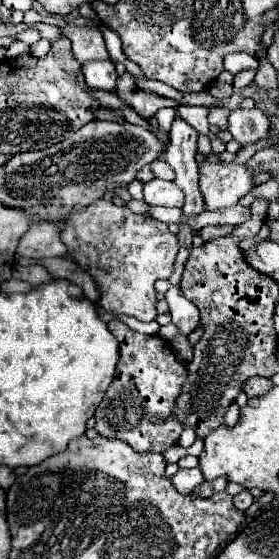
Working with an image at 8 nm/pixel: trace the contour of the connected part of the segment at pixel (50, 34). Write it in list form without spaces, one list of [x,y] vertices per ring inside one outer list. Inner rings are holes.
[[[34,23],[30,27],[38,30],[41,38],[47,39],[50,42],[54,42],[64,37],[59,28],[56,26],[48,25],[45,23]]]

